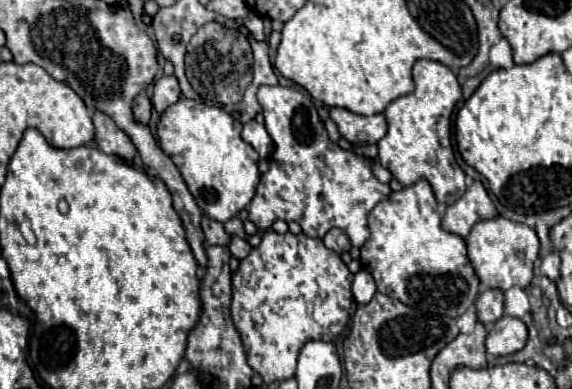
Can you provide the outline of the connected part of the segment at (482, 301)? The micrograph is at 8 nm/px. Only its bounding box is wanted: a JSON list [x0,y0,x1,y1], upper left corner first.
[476,289,504,323]

